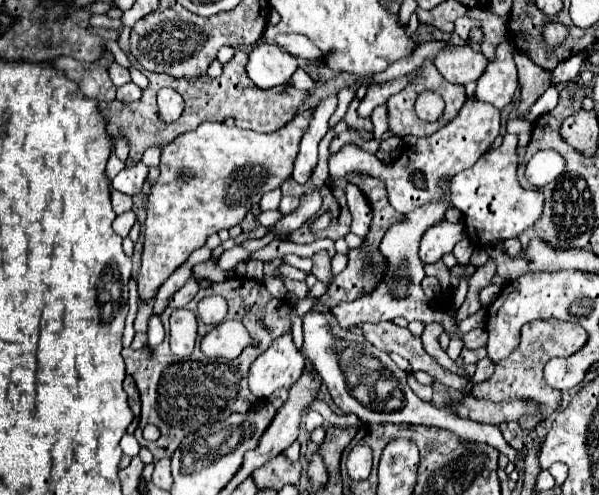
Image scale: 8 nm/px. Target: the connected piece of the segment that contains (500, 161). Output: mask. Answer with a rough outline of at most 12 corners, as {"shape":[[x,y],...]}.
{"shape":[[517,136],[451,180],[485,246],[533,226],[543,194],[517,182]]}

